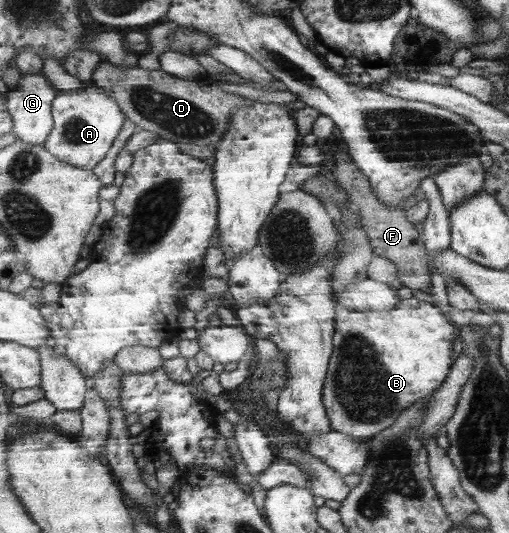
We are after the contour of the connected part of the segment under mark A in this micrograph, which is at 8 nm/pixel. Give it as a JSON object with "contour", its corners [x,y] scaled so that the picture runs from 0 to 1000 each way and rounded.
{"contour":[[[181,154],[145,173],[118,171],[104,195],[104,218],[108,236],[84,274],[126,306],[173,321],[208,298],[248,223],[232,188]]]}

